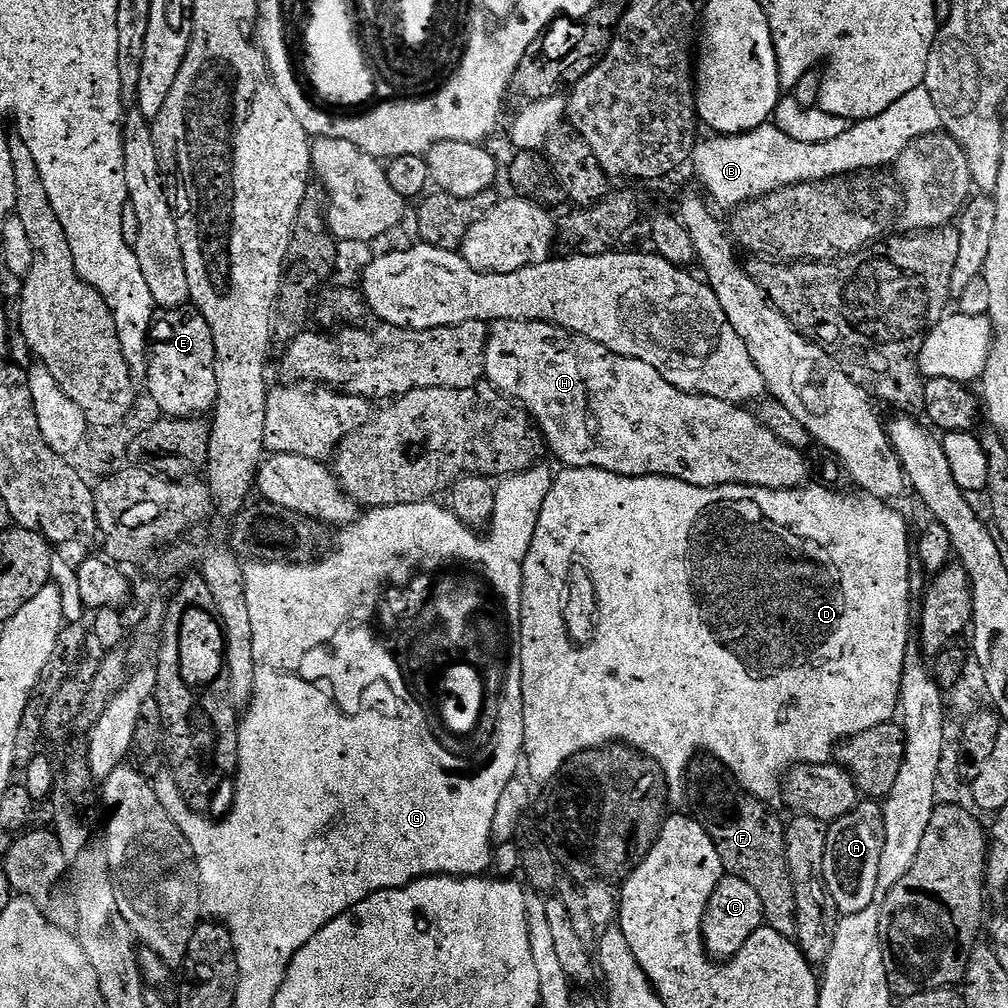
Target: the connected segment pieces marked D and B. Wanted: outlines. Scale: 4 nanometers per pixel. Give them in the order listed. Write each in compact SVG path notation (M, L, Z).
M564 468L564 469L563 469L563 470L560 470L560 472L559 472L559 471L557 471L557 472L556 472L556 473L555 473L555 476L554 476L554 479L553 479L553 482L552 482L552 489L551 489L551 490L550 490L550 494L546 494L546 502L544 502L544 503L543 503L543 504L542 504L542 510L541 510L541 511L540 511L540 513L539 513L539 514L538 514L538 526L537 526L537 527L536 527L536 529L535 529L535 530L534 530L534 538L533 538L533 539L532 539L532 541L531 541L531 542L530 542L530 550L529 550L529 551L528 551L528 553L527 553L527 554L526 554L526 560L525 560L525 566L524 566L524 585L523 585L523 586L522 586L522 592L521 592L521 598L522 598L522 614L521 614L521 615L520 615L520 619L519 619L519 624L520 624L520 626L521 626L521 656L520 656L520 665L519 665L519 672L520 672L520 673L521 673L521 674L522 674L522 702L523 702L523 703L524 703L524 755L523 755L523 759L524 759L524 760L525 760L525 761L526 761L526 772L527 772L527 768L528 768L528 772L529 772L529 774L530 774L530 775L532 775L532 776L533 776L533 778L534 778L534 779L536 779L536 780L540 780L540 781L539 781L539 782L551 782L551 780L552 780L552 779L553 779L553 778L555 778L555 776L557 776L557 774L558 774L558 773L560 773L560 771L561 771L561 770L562 770L562 766L563 766L563 765L564 765L564 763L566 763L566 761L567 761L567 760L569 760L569 759L570 759L570 758L574 758L574 757L575 757L575 756L577 756L577 755L578 755L578 753L579 753L579 752L588 752L588 751L590 751L590 749L591 749L591 748L602 748L602 747L604 747L604 745L606 745L606 744L614 744L614 743L617 743L617 742L619 742L619 743L621 743L621 744L627 744L627 745L628 745L628 746L629 746L629 747L631 747L631 748L634 748L634 749L636 749L636 750L637 750L637 751L640 751L640 752L642 752L642 753L644 753L644 755L646 755L646 756L649 756L649 757L651 757L651 759L652 759L652 760L653 760L653 761L655 761L655 763L656 763L656 764L657 764L657 765L659 765L659 767L660 767L660 769L661 769L661 770L662 770L662 771L664 771L664 778L665 778L665 780L667 780L667 781L668 781L668 786L669 786L669 789L672 789L672 790L676 790L676 787L678 787L678 786L679 786L679 784L680 784L680 783L682 783L682 782L683 782L683 780L684 780L684 775L686 775L686 774L687 774L687 772L688 772L688 767L690 767L690 766L691 766L691 764L692 764L692 759L694 759L694 758L695 758L695 756L696 756L696 752L709 752L709 754L710 754L710 755L712 755L712 758L715 758L715 759L716 759L716 760L717 760L717 761L719 761L719 763L721 763L721 764L723 764L723 765L724 765L724 767L725 767L725 769L727 769L727 771L728 771L728 772L729 772L729 773L730 773L730 775L732 775L732 777L733 777L733 778L734 778L734 779L735 779L735 780L737 780L737 782L738 782L738 783L740 783L740 784L741 784L741 785L742 785L742 786L743 786L743 788L745 788L745 790L746 790L746 791L747 791L747 792L748 792L748 793L750 793L750 794L751 794L751 795L752 795L752 796L757 796L757 798L759 798L759 799L760 799L760 800L762 800L762 801L765 801L765 802L768 802L768 801L771 801L771 799L770 799L770 798L771 798L771 796L772 796L772 795L774 795L774 794L775 794L775 792L776 792L776 795L777 795L777 793L779 793L779 792L780 792L780 791L781 791L781 788L782 788L782 785L783 785L783 782L784 782L784 777L785 777L785 776L787 776L787 775L788 775L788 773L789 773L789 772L791 772L791 771L792 771L792 769L793 769L793 768L795 768L795 767L796 767L796 765L798 765L798 764L826 764L826 763L829 763L829 761L831 761L831 760L832 760L832 759L833 759L833 756L834 756L834 753L835 753L835 752L836 752L836 751L837 751L837 748L838 748L838 745L839 745L839 744L840 744L840 743L841 743L841 742L843 742L843 741L845 741L845 740L847 740L847 739L848 739L848 737L849 737L849 736L856 736L856 735L857 735L857 734L858 734L858 733L860 733L860 732L861 732L861 731L862 731L862 730L870 730L870 729L871 729L871 728L873 728L873 727L874 727L874 726L878 726L878 725L879 725L879 724L887 724L887 723L889 723L889 721L891 721L891 720L892 720L892 719L893 719L893 717L895 717L895 716L896 716L896 715L897 715L897 712L898 712L898 705L899 705L899 703L900 703L900 683L901 683L901 682L902 682L902 674L903 674L903 673L904 673L904 662L905 662L905 660L907 660L907 659L908 659L908 657L909 657L909 655L910 655L910 649L908 649L908 524L907 524L907 522L906 522L906 521L904 521L904 516L903 516L903 514L902 514L902 513L900 513L900 512L895 512L895 510L894 510L894 509L892 509L892 508L895 508L895 507L893 507L893 505L892 505L892 504L891 504L891 503L888 503L888 502L885 502L885 501L882 501L882 500L876 500L876 499L875 499L875 497L873 497L873 496L869 496L869 495L867 495L867 494L855 494L855 495L856 495L856 496L839 496L839 494L838 494L838 493L836 493L836 492L831 492L831 490L830 490L830 489L828 489L828 488L808 488L808 487L809 487L809 486L801 486L801 487L798 487L798 488L790 488L790 489L787 489L787 490L785 490L785 491L783 491L783 492L779 492L779 491L778 491L778 490L770 490L770 489L769 489L769 488L755 488L755 487L754 487L754 486L746 486L746 485L745 485L745 484L724 484L724 485L723 485L723 486L722 486L722 487L721 487L721 488L699 488L699 487L698 487L698 486L690 486L690 485L689 485L689 484L687 484L687 483L686 483L686 482L682 482L682 481L681 481L681 480L671 480L671 479L670 479L670 478L666 478L666 477L665 477L665 476L619 476L619 475L618 475L618 474L614 474L614 473L613 473L613 472L607 472L607 471L606 471L606 470L598 470L598 469L597 469L597 468Z
M920 85L898 98L882 114L849 123L844 134L816 145L796 142L773 126L755 128L737 136L709 135L709 140L701 139L692 151L690 168L696 171L701 186L705 188L703 191L713 205L721 204L727 210L735 210L746 202L768 196L786 186L880 170L876 168L895 163L910 142L941 131L942 127L941 115L930 92Z

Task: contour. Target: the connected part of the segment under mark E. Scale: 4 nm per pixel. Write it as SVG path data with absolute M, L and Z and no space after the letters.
M195 306L157 311L147 352L146 392L158 402L165 417L200 418L215 409L218 378L214 338L206 318Z

